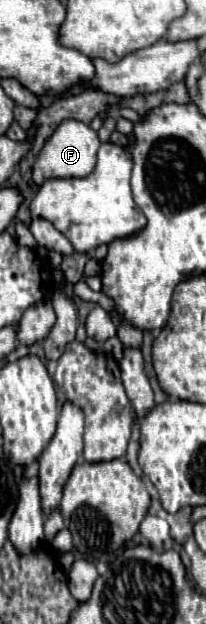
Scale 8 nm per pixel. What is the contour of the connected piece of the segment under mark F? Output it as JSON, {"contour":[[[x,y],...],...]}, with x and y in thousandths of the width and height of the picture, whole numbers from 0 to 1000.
{"contour":[[[335,189],[325,196],[296,196],[267,215],[218,228],[199,237],[170,263],[160,263],[160,292],[199,298],[238,285],[403,285],[442,279],[471,260],[471,240],[481,240],[481,218],[461,208],[442,208],[413,196]]]}

